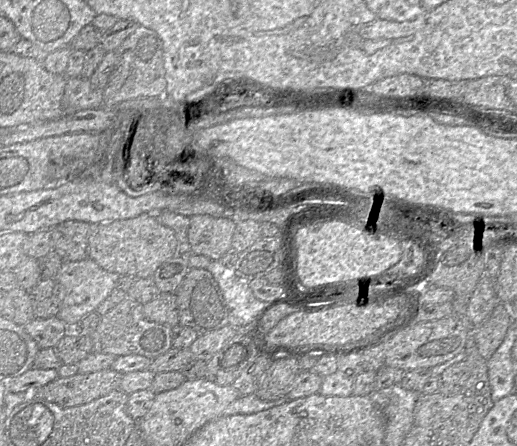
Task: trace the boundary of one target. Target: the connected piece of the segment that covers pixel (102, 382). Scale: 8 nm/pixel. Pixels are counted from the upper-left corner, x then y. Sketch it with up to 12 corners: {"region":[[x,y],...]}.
{"region":[[108,368],[58,377],[38,397],[60,407],[87,404],[120,390]]}

